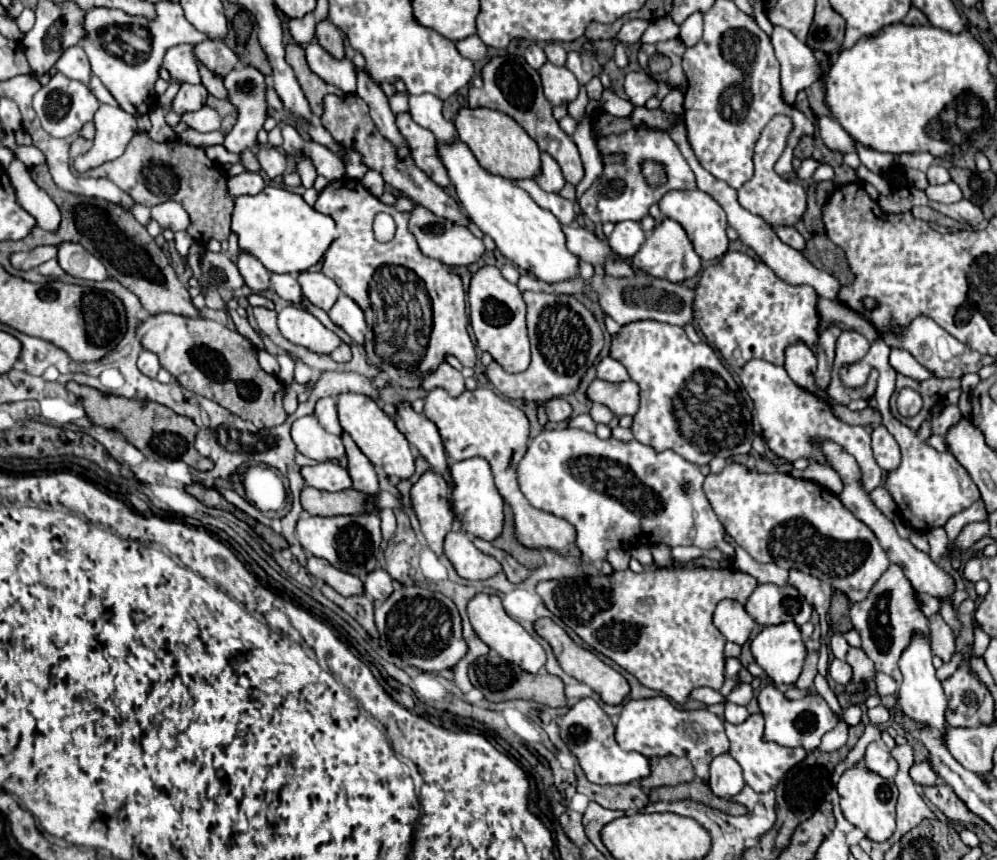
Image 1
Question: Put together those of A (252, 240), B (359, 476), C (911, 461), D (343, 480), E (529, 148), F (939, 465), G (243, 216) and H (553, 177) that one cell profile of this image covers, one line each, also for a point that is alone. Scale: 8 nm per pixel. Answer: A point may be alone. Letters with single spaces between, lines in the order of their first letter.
A G
B
C F
D
E
H

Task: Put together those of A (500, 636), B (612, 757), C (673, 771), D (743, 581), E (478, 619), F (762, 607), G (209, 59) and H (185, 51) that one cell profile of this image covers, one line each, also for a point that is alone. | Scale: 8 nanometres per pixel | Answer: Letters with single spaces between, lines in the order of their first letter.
A E
B
C
D
F
G
H

